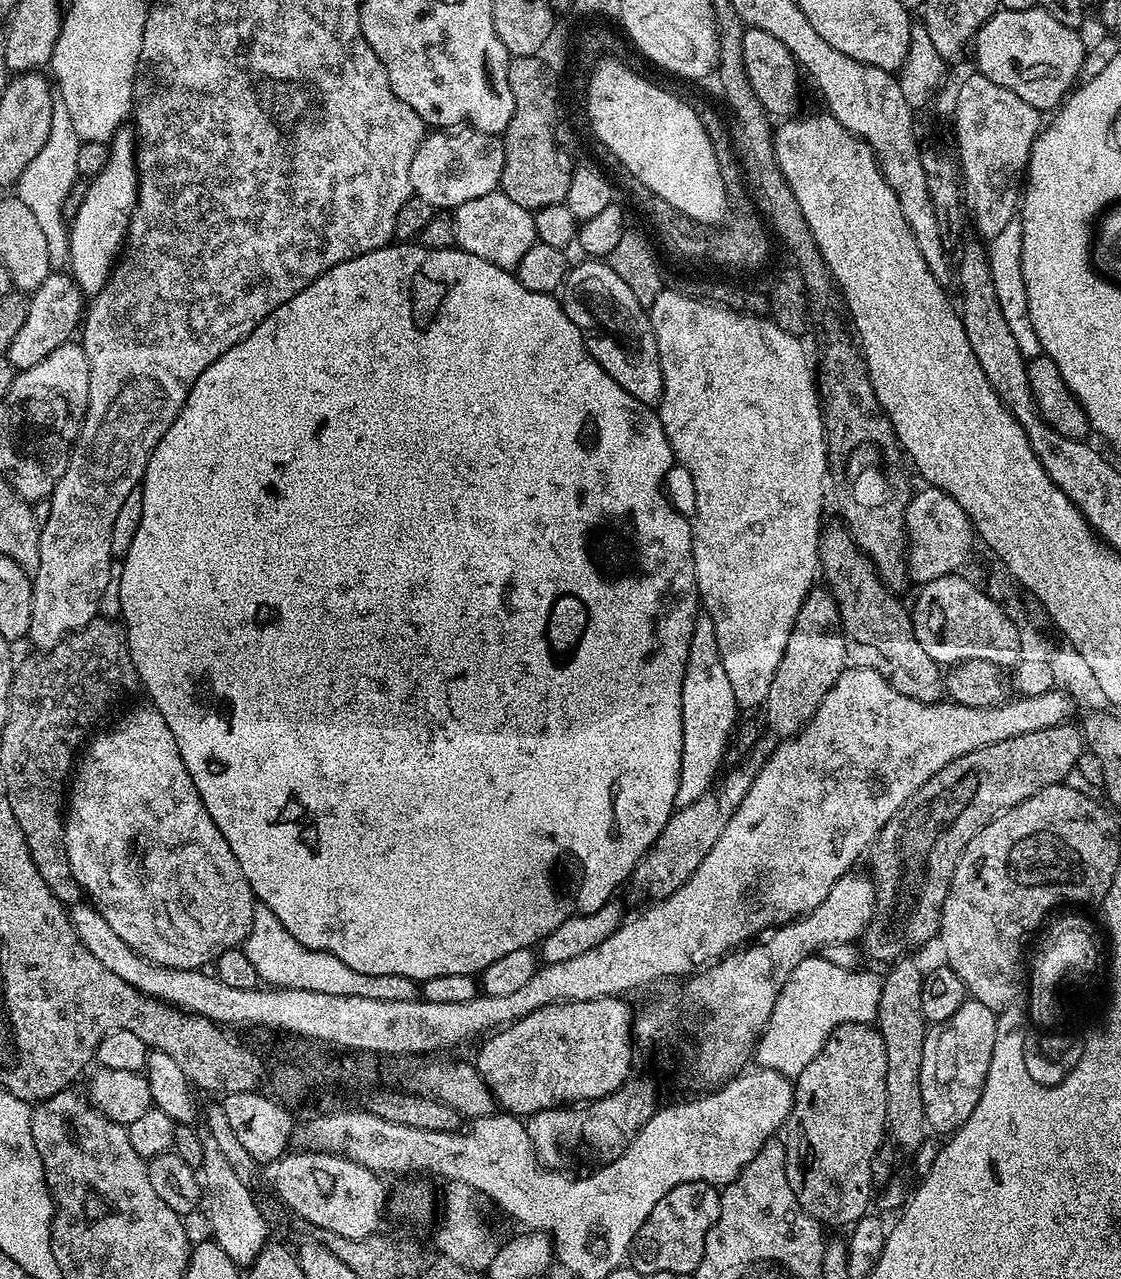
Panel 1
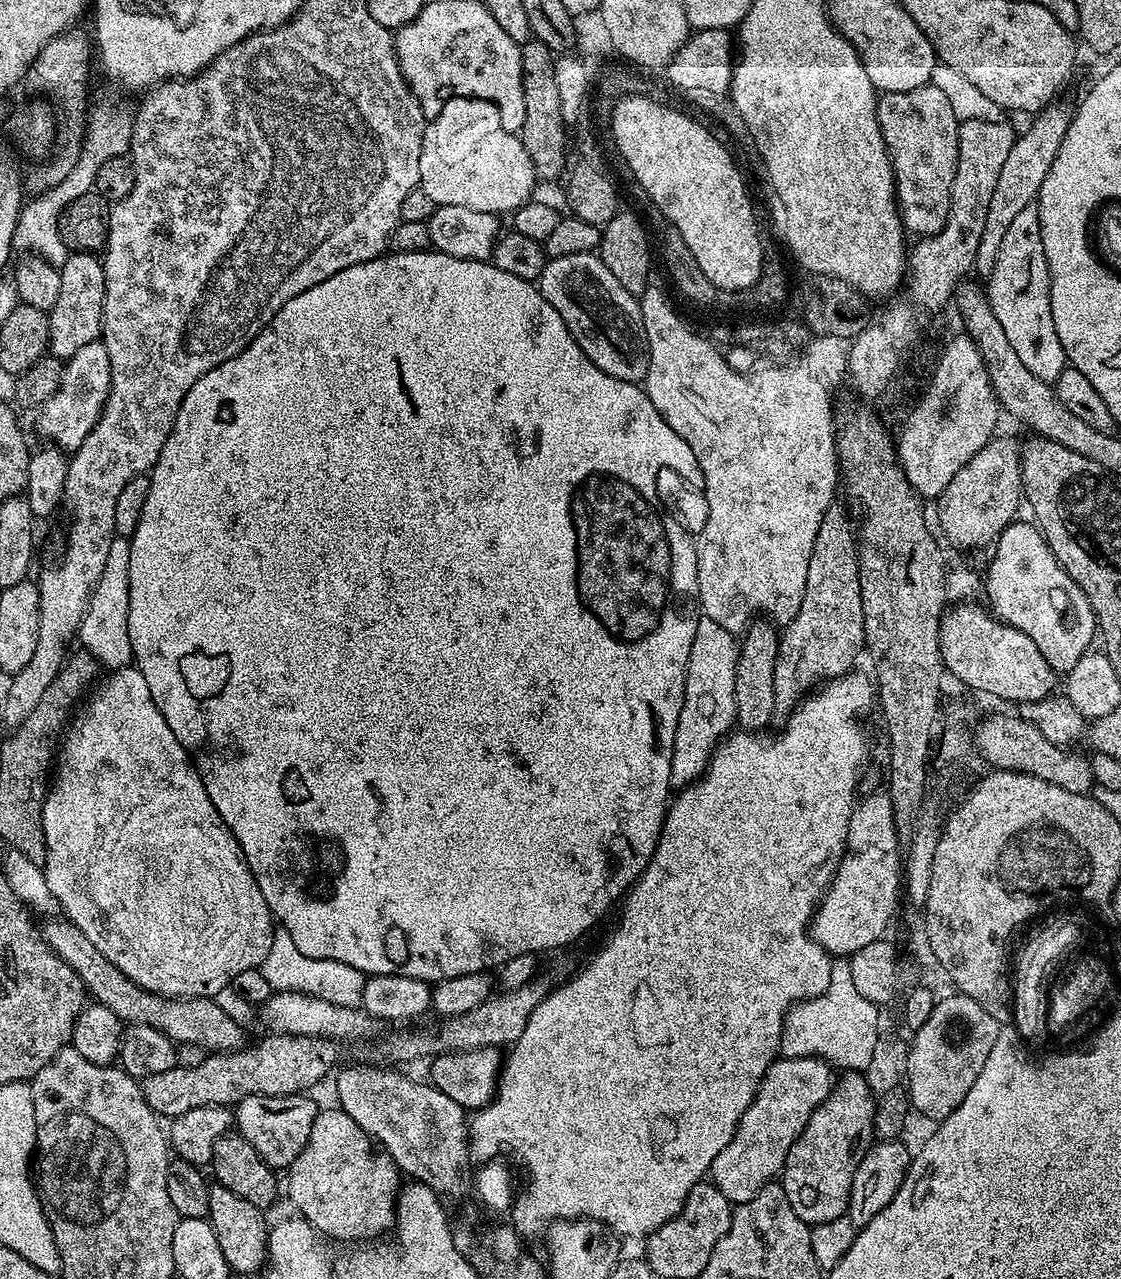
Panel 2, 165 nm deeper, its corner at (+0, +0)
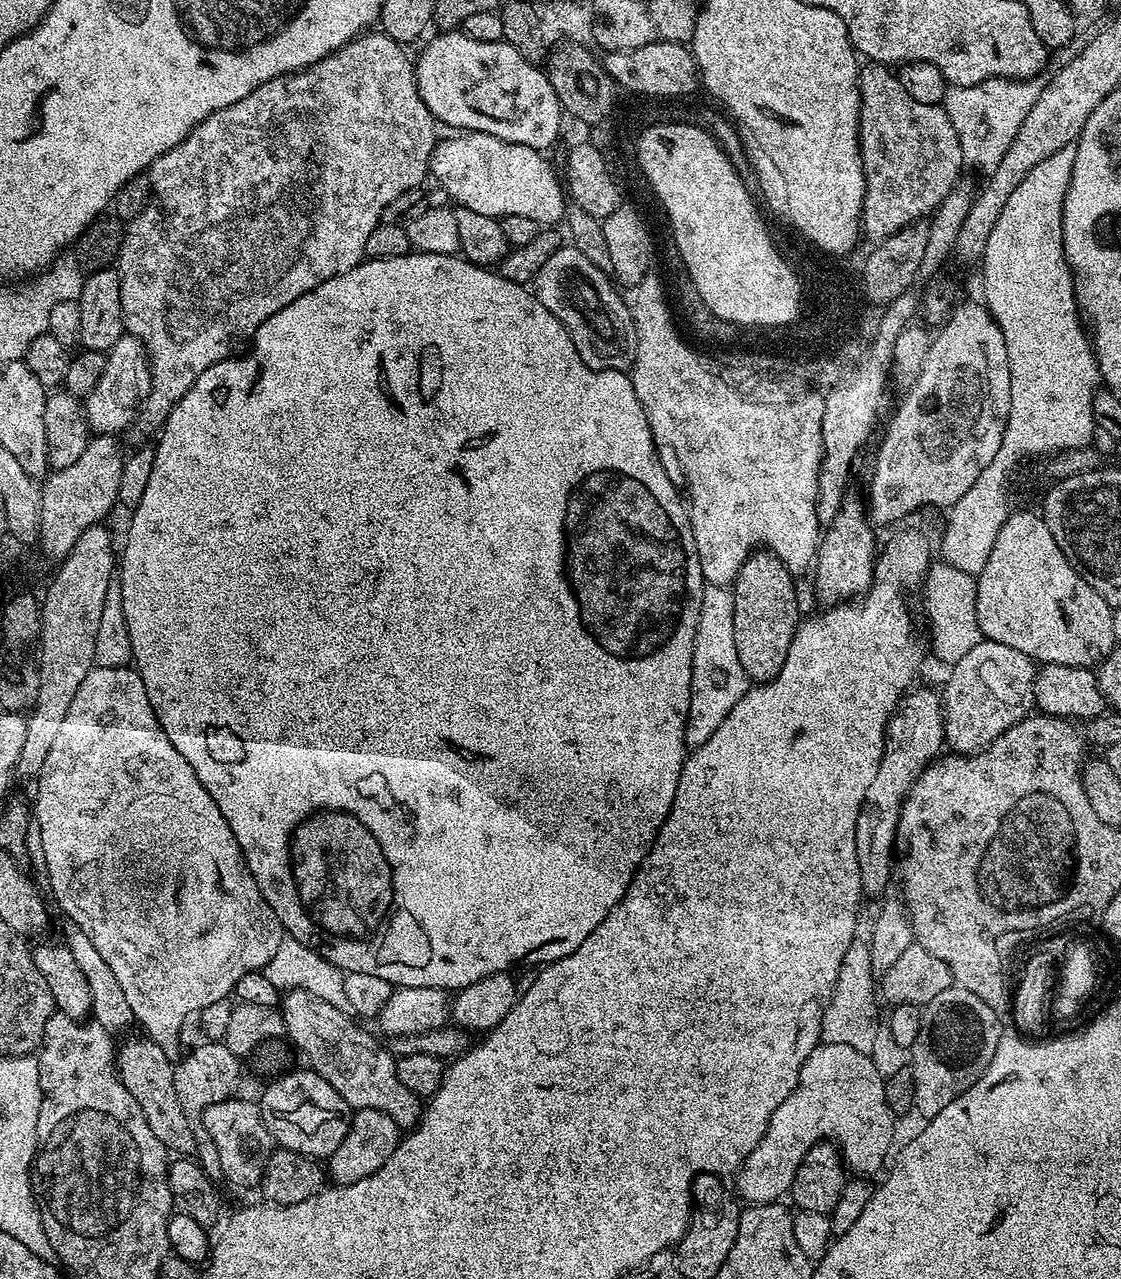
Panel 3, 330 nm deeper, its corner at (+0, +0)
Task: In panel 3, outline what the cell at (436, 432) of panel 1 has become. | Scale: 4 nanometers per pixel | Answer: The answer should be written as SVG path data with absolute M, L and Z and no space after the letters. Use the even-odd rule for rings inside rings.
M413 250L413 251L411 251L411 252L407 252L407 254L405 254L405 256L403 256L403 257L402 257L402 258L382 258L382 259L381 259L381 260L370 260L370 259L365 259L365 260L364 260L364 261L363 261L363 262L362 262L362 263L361 263L361 264L359 264L359 265L358 265L358 266L354 266L354 270L346 270L346 274L338 274L338 275L337 275L337 276L335 276L335 277L334 277L334 278L330 278L330 279L329 279L329 280L327 280L327 281L326 281L326 282L322 282L322 286L314 286L314 290L310 290L310 291L309 291L309 292L307 292L307 293L306 293L306 294L302 294L302 298L294 298L294 302L290 302L290 306L286 306L286 307L285 307L285 308L283 308L283 309L282 309L282 310L278 310L278 314L274 314L274 315L273 315L273 316L271 316L271 317L270 317L270 318L266 318L266 322L262 322L262 326L258 326L258 330L257 330L257 331L256 331L256 334L255 334L255 336L253 336L253 337L251 337L251 340L250 340L250 344L252 344L252 353L250 353L250 354L249 354L249 356L240 356L240 357L238 357L238 356L239 356L239 355L237 355L237 356L236 356L236 357L235 357L235 358L229 358L229 359L227 359L227 360L223 360L223 361L222 361L222 362L218 362L218 363L217 363L217 364L215 364L215 365L214 365L214 366L210 366L210 370L202 370L202 374L198 374L198 378L197 378L197 379L196 379L196 381L195 381L195 382L194 382L194 386L190 386L190 390L186 390L186 394L185 394L185 395L184 395L184 397L182 397L182 399L180 399L180 401L179 401L179 402L177 402L177 403L176 403L176 405L175 405L175 406L174 406L174 410L170 410L170 414L169 414L169 415L168 415L168 416L167 416L167 418L166 418L166 419L164 419L164 422L163 422L163 425L162 425L162 427L161 427L161 428L160 428L160 429L159 429L159 432L158 432L158 437L159 437L159 436L160 436L160 441L158 441L158 442L156 442L156 441L155 441L155 444L154 444L154 447L155 447L155 449L156 449L156 457L155 457L155 458L154 458L154 471L153 471L153 472L152 472L152 473L150 473L150 483L148 483L148 484L147 484L147 485L146 485L146 490L145 490L145 491L144 491L144 492L143 492L143 493L142 493L142 502L138 502L138 506L137 506L137 507L136 507L136 508L133 508L133 509L131 509L131 512L130 512L130 516L132 516L132 521L130 521L130 522L129 522L129 524L128 524L128 537L126 537L126 538L125 538L125 540L124 540L124 553L122 553L122 551L121 551L121 552L120 552L120 553L119 553L119 556L118 556L118 583L119 583L119 586L120 586L120 588L121 588L121 592L122 592L122 609L123 609L123 613L124 613L124 614L125 614L125 620L126 620L126 629L128 629L128 630L129 630L129 638L130 638L130 646L131 646L131 647L132 647L132 659L133 659L133 661L134 661L134 667L135 667L135 669L136 669L136 671L137 671L137 672L139 672L139 674L140 674L140 677L141 677L141 678L142 678L142 682L143 682L143 683L144 683L144 685L145 685L145 686L146 686L146 694L147 694L147 695L148 695L148 697L149 697L149 698L150 698L150 706L151 706L151 707L152 707L152 709L153 709L153 710L154 710L154 714L155 714L155 715L156 715L156 717L157 717L157 718L158 718L158 722L159 722L159 723L160 723L160 729L162 729L162 731L164 731L164 733L165 733L165 734L166 734L166 738L170 738L170 742L174 742L174 750L178 750L178 754L182 754L182 758L186 758L186 762L190 762L190 766L194 766L194 774L198 774L198 782L202 782L202 786L206 786L206 794L210 794L210 798L214 798L214 802L215 802L215 803L216 803L216 805L217 805L217 806L218 806L218 810L222 810L222 818L226 818L226 822L227 822L227 823L228 823L228 825L229 825L229 826L230 826L230 830L234 830L234 838L238 838L238 846L242 846L242 854L243 854L243 855L244 855L244 857L245 857L245 858L246 858L246 862L247 862L247 863L248 863L248 865L249 865L249 866L250 866L250 874L251 874L251 875L252 875L252 877L253 877L253 878L254 878L254 882L258 882L258 890L262 890L262 898L266 898L266 902L267 902L267 903L268 903L268 905L269 905L269 906L270 906L270 910L274 910L274 914L275 914L275 915L276 915L276 916L277 916L277 917L278 917L278 919L279 919L279 920L280 920L280 925L282 925L282 927L283 927L283 928L284 928L284 931L285 931L285 933L287 933L287 935L290 935L290 936L292 936L292 937L293 937L293 938L295 938L295 939L296 939L296 940L297 940L297 941L298 941L298 942L302 942L302 946L310 946L310 950L314 950L314 951L315 951L315 952L316 952L316 953L317 953L317 954L318 954L318 955L319 955L319 956L321 956L321 957L322 957L322 958L326 958L326 962L330 962L330 963L331 963L331 964L332 964L332 965L334 965L334 966L335 966L335 968L338 968L338 969L340 969L340 971L341 971L341 972L343 972L343 973L345 973L345 972L357 972L357 973L358 973L358 974L375 974L375 976L376 976L376 977L378 977L378 978L386 978L386 982L390 982L390 983L391 983L391 984L392 984L392 985L393 985L393 986L395 986L395 987L396 987L396 988L397 988L397 989L399 989L399 988L404 988L404 987L416 987L416 986L422 986L422 987L436 987L436 988L443 988L443 989L445 989L445 990L459 990L459 989L462 989L462 988L465 988L465 987L466 987L466 986L470 986L470 985L471 985L471 984L473 984L473 983L474 983L474 982L478 982L478 978L486 978L486 977L487 977L487 976L489 976L489 975L490 975L490 974L498 974L498 973L499 973L499 972L508 972L508 971L509 971L509 969L511 969L511 967L510 967L510 966L511 966L511 964L516 964L516 963L518 963L518 962L519 962L519 960L524 960L524 959L526 959L526 958L527 958L527 956L532 956L532 955L534 955L534 954L535 954L535 952L536 952L536 960L537 960L537 962L538 962L538 963L537 963L537 965L540 965L540 966L543 966L543 965L546 965L546 964L553 964L553 963L554 963L554 962L555 962L555 961L556 961L556 960L561 960L561 959L562 959L562 958L566 958L566 957L567 957L567 956L569 956L569 955L570 955L570 954L574 954L574 950L578 950L578 946L582 946L582 942L586 942L586 938L590 938L590 934L594 934L594 930L595 930L595 929L596 929L596 928L597 928L597 927L598 927L598 926L599 926L599 925L600 925L600 923L601 923L601 922L602 922L602 921L603 921L603 920L604 920L604 919L605 919L605 918L606 918L606 914L610 914L610 910L614 910L614 906L618 906L618 902L619 902L619 901L620 901L620 899L621 899L621 898L622 898L622 894L626 894L626 890L627 890L627 889L628 889L628 887L629 887L629 886L630 886L630 882L631 882L631 881L632 881L632 879L633 879L633 878L634 878L634 874L635 874L635 873L636 873L636 871L637 871L637 870L638 870L638 866L639 866L639 865L640 865L640 864L641 864L641 862L643 862L643 861L644 861L644 859L645 859L645 858L646 858L646 854L647 854L647 853L648 853L648 852L649 852L649 851L650 851L650 850L651 850L651 849L652 849L652 844L653 844L653 842L654 842L654 841L656 841L656 836L657 836L657 834L659 834L659 833L660 833L660 827L662 827L662 825L663 825L663 824L664 824L664 823L665 823L665 822L666 822L666 818L667 818L667 817L668 817L668 815L669 815L669 814L670 814L670 806L671 806L671 805L672 805L672 803L673 803L673 802L674 802L674 794L675 794L675 793L676 793L676 791L677 791L677 790L678 790L678 778L679 778L679 777L680 777L680 775L681 775L681 774L682 774L682 766L683 766L683 765L684 765L684 761L685 761L685 759L686 759L686 749L685 749L685 747L684 747L684 727L685 727L685 726L686 726L686 718L687 718L687 717L688 717L688 707L689 707L689 706L690 706L690 678L691 678L691 677L692 677L692 651L693 651L693 650L694 650L694 642L695 642L695 641L696 641L696 631L697 631L697 630L698 630L698 618L699 618L699 617L700 617L700 611L701 611L701 610L702 610L702 594L703 594L703 593L704 593L704 586L705 586L705 583L706 583L706 581L705 581L705 579L704 579L704 575L703 575L703 574L702 574L702 566L701 566L701 565L700 565L700 563L699 563L699 562L698 562L698 546L697 546L697 545L696 545L696 543L695 543L695 542L694 542L694 534L693 534L693 533L692 533L692 524L691 524L691 522L689 522L689 520L688 520L688 510L687 510L687 507L686 507L686 504L685 504L685 501L684 501L684 500L683 500L683 499L682 499L682 496L681 496L681 493L680 493L680 496L679 496L679 494L678 494L678 493L676 493L676 488L675 488L675 486L674 486L674 485L672 485L672 480L671 480L671 478L670 478L670 477L668 477L668 472L667 472L667 470L666 470L666 469L664 469L664 464L663 464L663 462L662 462L662 461L660 461L660 459L662 459L662 456L661 456L661 453L660 453L660 452L659 452L659 451L658 451L658 449L657 449L657 447L656 447L656 443L655 443L655 442L654 442L654 438L653 438L653 437L652 437L652 435L651 435L651 434L650 434L650 422L646 422L646 410L642 410L642 402L638 402L638 394L634 394L634 386L633 386L633 385L632 385L632 378L631 378L631 375L629 375L629 373L628 373L628 372L619 372L619 371L618 371L618 370L593 370L593 369L592 369L592 368L591 368L591 367L590 367L590 366L586 366L586 362L582 362L582 358L581 358L581 357L580 357L580 355L579 355L579 354L578 354L578 350L577 350L577 349L576 349L576 347L575 347L575 346L574 346L574 342L573 342L573 341L572 341L572 339L571 339L571 338L570 338L570 334L569 334L569 333L568 333L568 331L567 331L567 330L566 330L566 326L562 326L562 322L561 322L561 321L560 321L560 320L559 320L559 319L558 319L558 318L554 318L554 314L550 314L550 310L546 310L546 306L542 306L542 302L541 302L541 301L540 301L540 299L538 299L538 297L537 297L537 296L536 296L536 295L535 295L535 294L533 294L533 293L532 293L532 292L531 292L531 291L529 291L529 289L528 289L528 288L527 288L527 287L525 287L525 285L523 285L523 284L515 284L515 283L514 283L514 282L510 282L510 281L509 281L509 280L507 280L507 279L506 279L506 278L502 278L502 277L501 277L501 276L500 276L500 274L499 274L499 271L496 271L496 270L493 270L493 269L492 269L492 268L491 268L491 267L488 267L488 266L481 266L481 265L478 265L478 264L471 264L471 263L470 263L470 262L469 262L469 260L466 260L466 259L464 259L464 257L463 257L463 256L461 256L461 255L459 255L459 254L453 254L453 255L451 255L451 256L447 256L447 255L446 255L446 254L430 254L430 253L429 253L429 252L417 252L417 251L415 251L415 250Z

